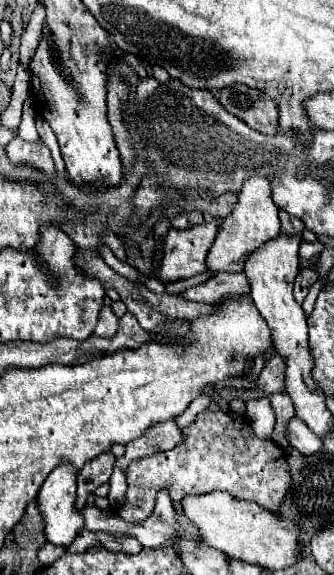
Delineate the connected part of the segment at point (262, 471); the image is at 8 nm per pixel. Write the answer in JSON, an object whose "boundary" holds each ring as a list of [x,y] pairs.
{"boundary":[[[205,411],[197,417],[195,423],[181,431],[185,437],[181,445],[177,445],[171,451],[159,451],[151,457],[137,459],[127,467],[129,489],[125,495],[123,509],[117,511],[119,517],[131,523],[147,519],[153,513],[155,495],[163,487],[169,489],[181,529],[185,531],[185,535],[193,539],[199,539],[199,533],[197,529],[191,529],[185,517],[181,517],[179,507],[179,501],[185,495],[201,495],[219,489],[231,493],[237,499],[255,501],[271,513],[279,511],[279,505],[291,485],[291,475],[287,461],[281,459],[283,451],[273,441],[257,439],[243,417],[223,411]]]}

